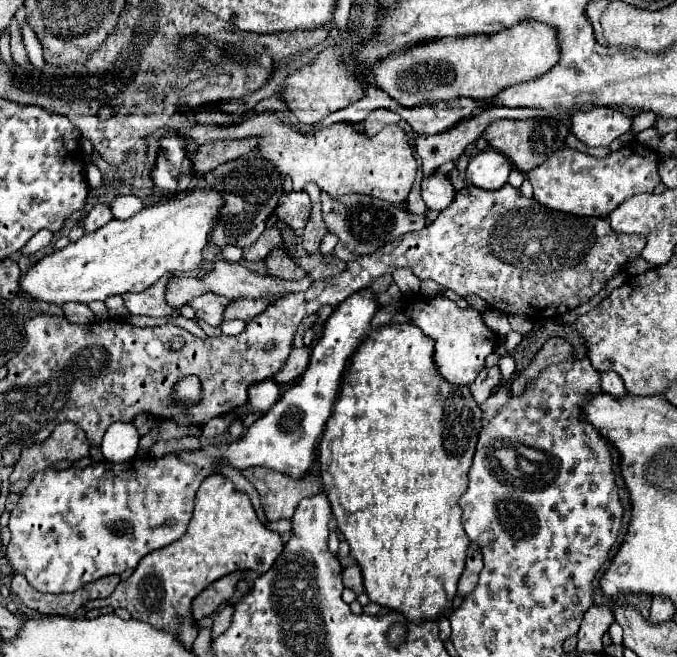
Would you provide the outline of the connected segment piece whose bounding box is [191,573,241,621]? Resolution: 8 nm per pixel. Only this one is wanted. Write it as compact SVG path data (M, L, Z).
M241 573L225 575L225 577L217 579L215 583L211 583L201 595L197 595L197 597L193 599L193 603L191 603L193 619L195 619L195 621L201 621L203 617L211 615L223 601L229 601L239 579L241 579Z

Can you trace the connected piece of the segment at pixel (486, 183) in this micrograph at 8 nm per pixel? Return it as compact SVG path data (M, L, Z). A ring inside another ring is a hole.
M483 151L477 153L469 165L467 165L467 179L481 189L495 191L507 183L507 177L511 173L509 159L499 151Z

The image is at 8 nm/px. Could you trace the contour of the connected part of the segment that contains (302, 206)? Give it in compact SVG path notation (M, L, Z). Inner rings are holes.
M305 191L299 193L287 193L279 199L277 215L281 221L285 221L291 229L303 229L307 225L307 219L311 215L311 201Z

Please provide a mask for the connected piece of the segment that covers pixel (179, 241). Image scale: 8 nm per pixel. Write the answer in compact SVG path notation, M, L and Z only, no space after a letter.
M195 187L195 189L189 189L187 195L183 197L171 195L167 199L161 199L159 203L137 211L127 221L113 219L99 231L83 235L79 241L69 243L61 251L53 251L21 277L21 289L35 299L55 303L55 305L63 305L67 301L91 303L91 301L105 301L107 297L119 295L119 293L145 291L157 279L175 271L199 269L199 265L203 263L203 249L209 243L209 235L215 227L219 207L223 207L223 199L219 191L211 191L209 187Z

